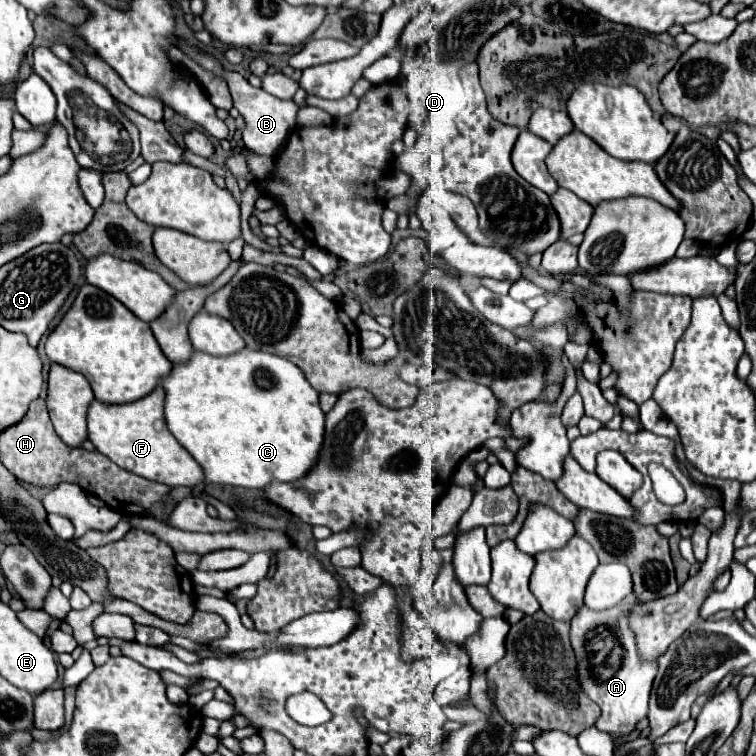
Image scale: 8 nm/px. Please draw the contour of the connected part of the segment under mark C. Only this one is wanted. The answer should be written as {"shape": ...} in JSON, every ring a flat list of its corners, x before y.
{"shape":[[245,348,239,354,233,354,231,358,215,358,215,356,209,356,203,352,193,352,191,360,185,364,175,364,171,374,161,384,167,392,167,396,165,396,167,428,177,438,177,442,203,466,207,482,263,490,271,482,297,482,297,480,305,478,317,466,317,460,319,460,319,454,323,448,323,440,325,440,325,412,319,406,319,392,311,388,311,384,303,376,303,372,299,368,295,368,289,360,283,360,283,358,269,354,269,352,255,352,251,348]]}

